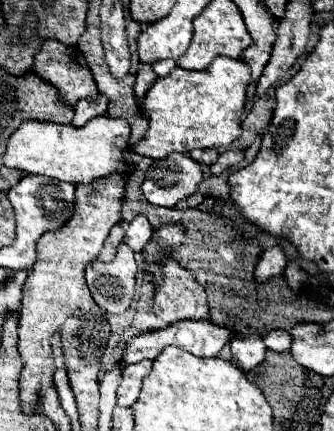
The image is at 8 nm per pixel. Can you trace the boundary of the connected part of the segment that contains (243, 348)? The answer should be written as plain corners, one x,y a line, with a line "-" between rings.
236,335
232,341
232,363
242,371
250,371
264,361
266,345
260,337
240,337

